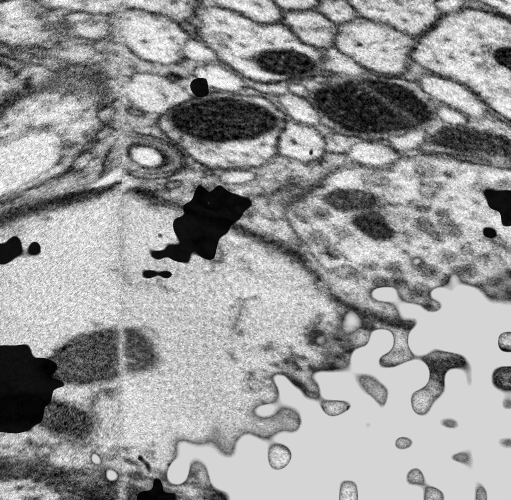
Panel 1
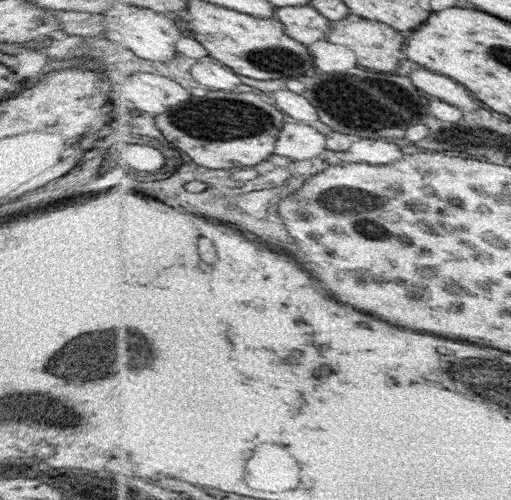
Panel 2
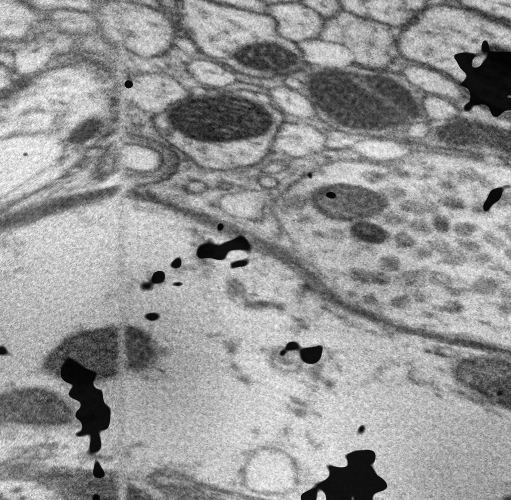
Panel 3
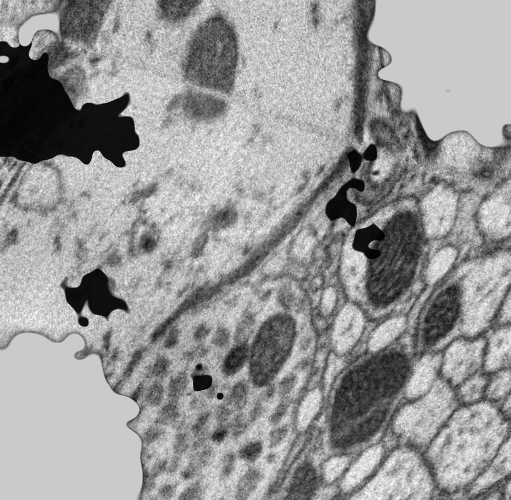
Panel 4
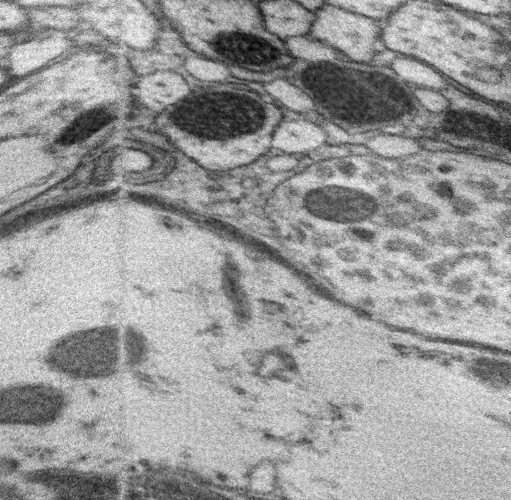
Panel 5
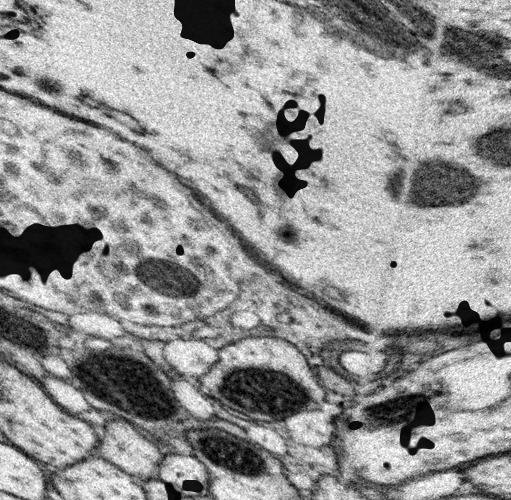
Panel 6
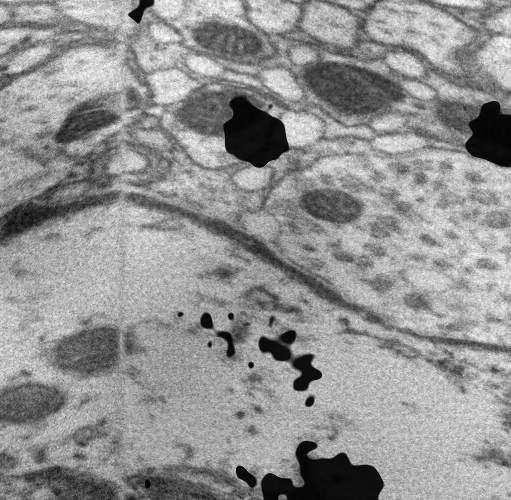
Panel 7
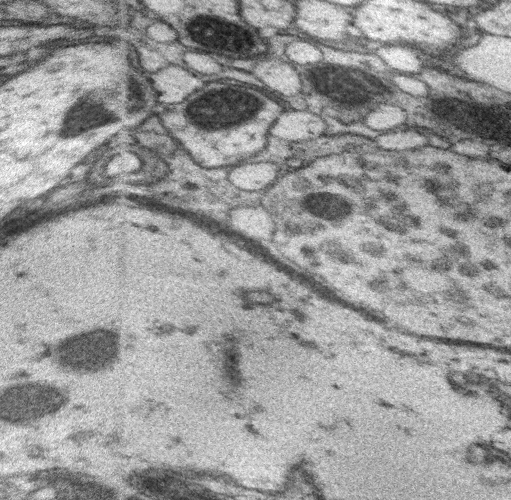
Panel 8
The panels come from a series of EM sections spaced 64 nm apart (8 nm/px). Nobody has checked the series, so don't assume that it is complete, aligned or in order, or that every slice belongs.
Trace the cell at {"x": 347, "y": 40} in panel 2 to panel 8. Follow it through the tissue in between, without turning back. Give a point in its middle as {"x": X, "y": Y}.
{"x": 322, "y": 20}

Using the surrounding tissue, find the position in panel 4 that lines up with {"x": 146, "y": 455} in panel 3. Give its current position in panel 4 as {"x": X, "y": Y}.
{"x": 98, "y": 79}

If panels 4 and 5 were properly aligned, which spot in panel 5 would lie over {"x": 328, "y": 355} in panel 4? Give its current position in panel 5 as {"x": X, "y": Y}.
{"x": 331, "y": 147}

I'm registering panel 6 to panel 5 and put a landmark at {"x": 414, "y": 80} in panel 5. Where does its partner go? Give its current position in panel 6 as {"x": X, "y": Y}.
{"x": 65, "y": 384}

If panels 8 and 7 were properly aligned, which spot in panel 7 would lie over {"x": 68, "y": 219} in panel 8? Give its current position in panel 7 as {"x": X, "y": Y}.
{"x": 68, "y": 219}

